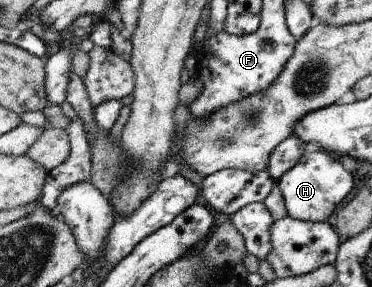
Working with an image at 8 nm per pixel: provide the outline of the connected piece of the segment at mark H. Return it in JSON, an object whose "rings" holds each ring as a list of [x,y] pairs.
{"rings":[[[322,151],[304,153],[294,168],[279,180],[288,216],[308,222],[326,222],[353,186],[352,168]]]}

